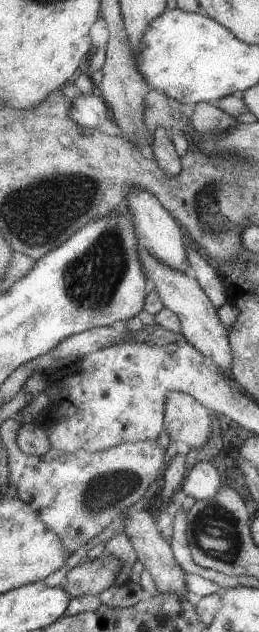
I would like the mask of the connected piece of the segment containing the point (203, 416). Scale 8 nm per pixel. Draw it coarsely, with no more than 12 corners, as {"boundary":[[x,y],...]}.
{"boundary":[[182,391],[166,393],[162,429],[190,447],[205,443],[210,413]]}

